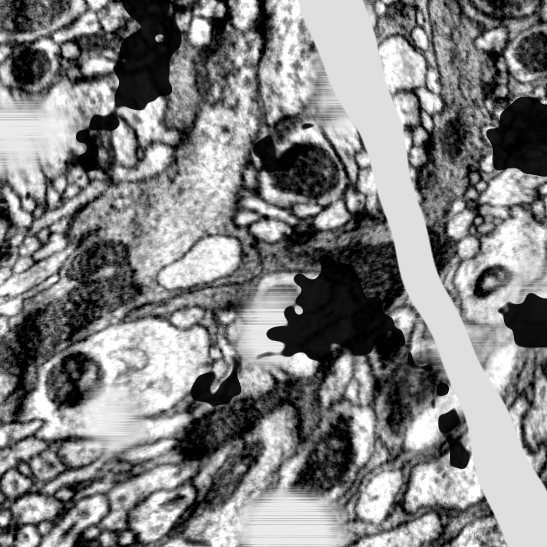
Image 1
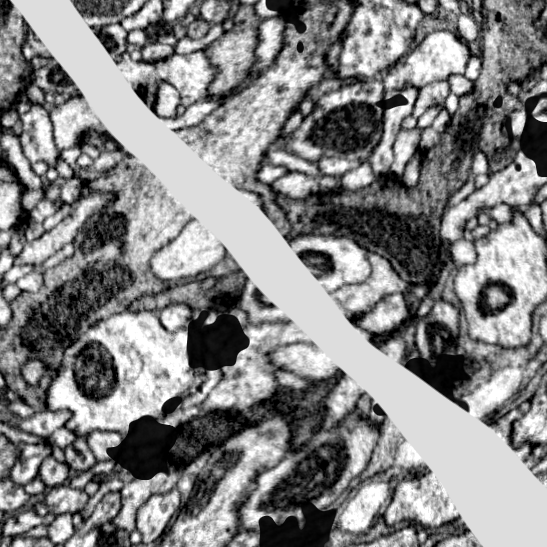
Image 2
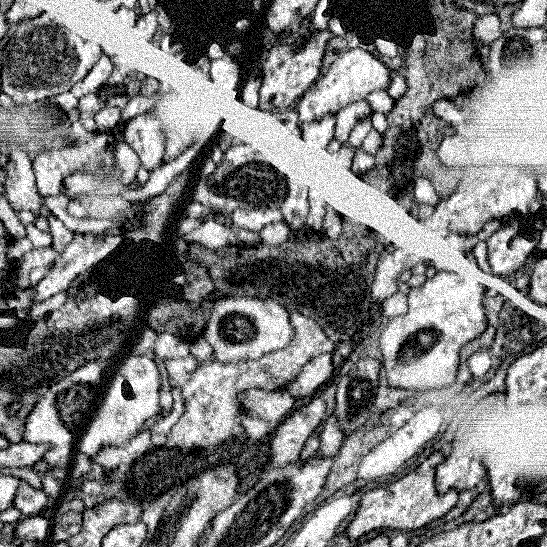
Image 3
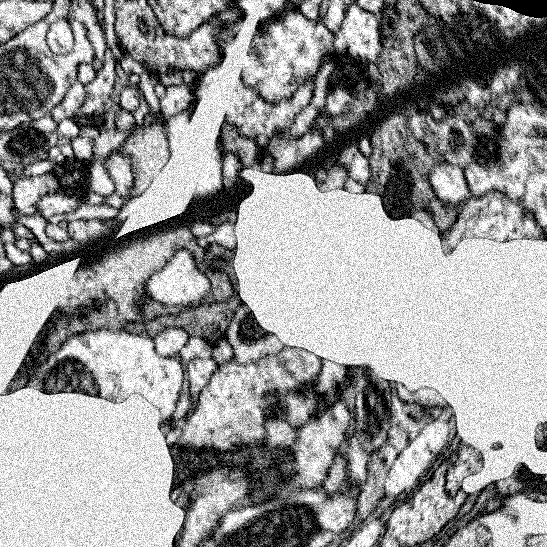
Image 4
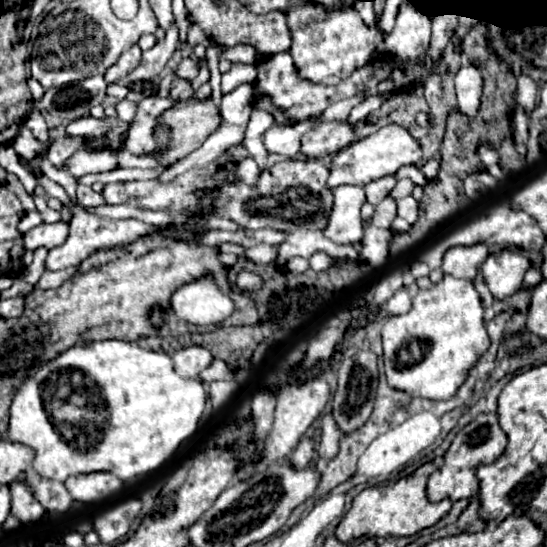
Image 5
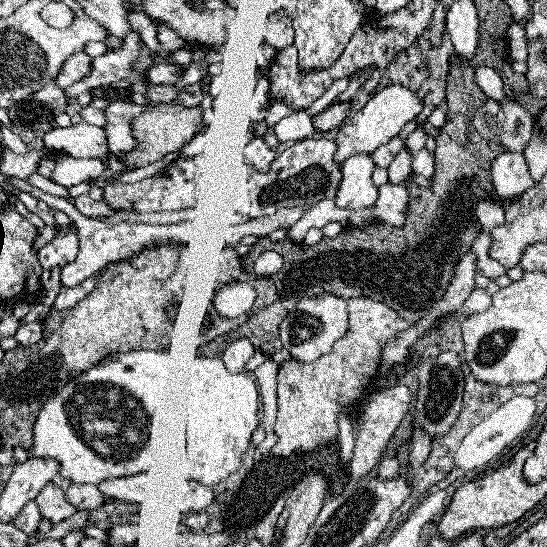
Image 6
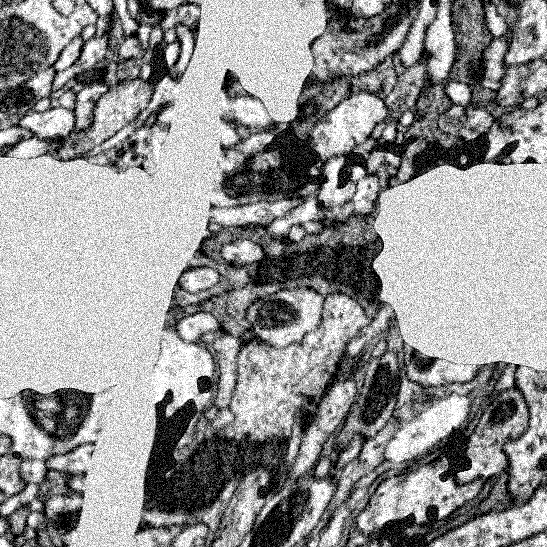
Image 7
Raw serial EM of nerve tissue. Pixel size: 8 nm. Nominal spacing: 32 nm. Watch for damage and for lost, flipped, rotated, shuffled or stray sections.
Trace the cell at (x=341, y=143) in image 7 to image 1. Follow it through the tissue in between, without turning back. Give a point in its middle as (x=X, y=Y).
(x=400, y=63)

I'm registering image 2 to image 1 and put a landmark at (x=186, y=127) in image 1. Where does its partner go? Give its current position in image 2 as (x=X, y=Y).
(x=237, y=88)

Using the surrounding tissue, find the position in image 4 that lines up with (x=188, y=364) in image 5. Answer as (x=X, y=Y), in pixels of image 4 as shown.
(x=170, y=345)

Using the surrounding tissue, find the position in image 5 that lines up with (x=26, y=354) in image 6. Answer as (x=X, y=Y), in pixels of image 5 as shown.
(x=6, y=327)

